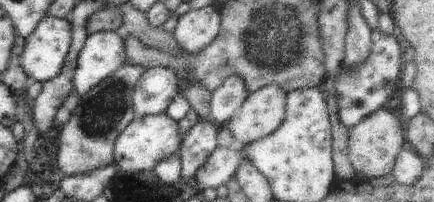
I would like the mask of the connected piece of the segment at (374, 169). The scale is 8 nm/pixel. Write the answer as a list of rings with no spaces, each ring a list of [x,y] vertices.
[[[378,109],[376,112],[364,117],[356,126],[349,129],[347,138],[348,156],[353,169],[357,174],[366,176],[369,180],[380,178],[393,171],[396,157],[407,143],[400,120],[389,109]]]

